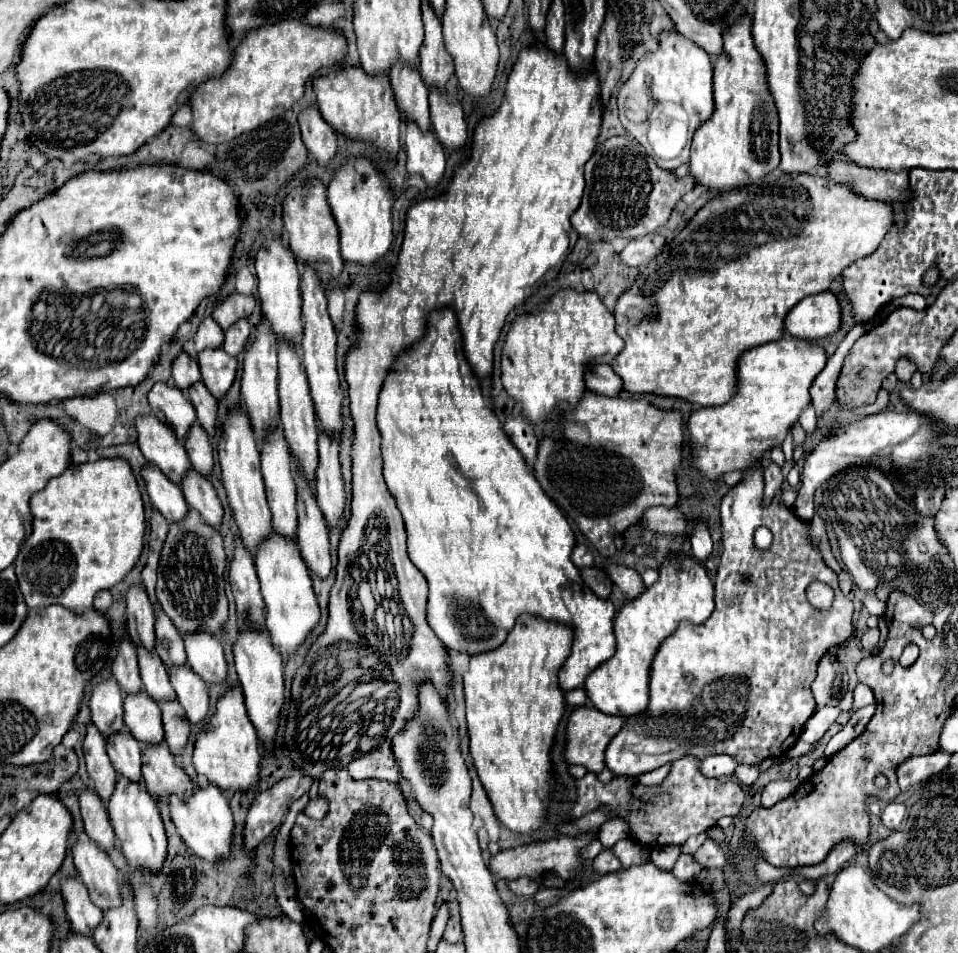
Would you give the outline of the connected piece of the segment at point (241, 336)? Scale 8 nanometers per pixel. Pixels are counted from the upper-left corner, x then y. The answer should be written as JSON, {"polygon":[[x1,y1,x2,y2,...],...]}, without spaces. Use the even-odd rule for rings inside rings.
{"polygon":[[241,319,241,323,233,323,233,327,229,327,229,331,225,331,223,349,229,355,237,357,243,351,247,337,249,337,249,323,247,323,247,319]]}

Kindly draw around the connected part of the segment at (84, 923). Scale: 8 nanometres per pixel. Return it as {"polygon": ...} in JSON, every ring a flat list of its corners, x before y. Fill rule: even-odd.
{"polygon":[[67,877,61,881,61,895,71,927,79,933,91,935,91,931,103,919,103,911,97,905,93,905,93,901,89,899,85,883,81,879]]}

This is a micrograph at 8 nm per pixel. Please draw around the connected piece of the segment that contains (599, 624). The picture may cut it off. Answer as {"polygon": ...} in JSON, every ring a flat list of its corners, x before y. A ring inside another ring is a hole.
{"polygon":[[451,307,435,309,427,317,427,331,423,339,407,347,391,365,389,375,383,381,381,393,379,393,379,407,377,407,377,427,381,431,381,451,383,451,383,475,387,481,387,487,391,495,397,501,397,507,403,515,403,521,407,523,407,553,409,559,415,563,415,567,425,575,427,585,429,585,429,597,427,597,427,623,435,631,435,635,443,641,447,649,461,651,461,653,479,653,479,651,489,651,493,647,499,647,507,633,513,629,515,619,521,613,531,613,539,615,543,619,551,621,561,621,561,623,571,623,575,627,575,639,573,639,571,653,558,673,560,688,567,693,583,685,587,675,595,671,601,663,605,663,613,651,615,651,615,635,613,635,613,619,615,619,615,605,609,599,597,599,591,591,585,589,581,583,581,575,577,567,571,563,571,551,575,545,573,531,563,517,561,509,543,493,541,485,533,477,531,467,525,463,525,457,515,451,513,443,509,441,509,435,503,431,503,423,497,419,495,413,495,403,491,397,485,397,479,385,479,379,475,377,469,361,465,359,463,353,463,337,457,327,457,317]]}

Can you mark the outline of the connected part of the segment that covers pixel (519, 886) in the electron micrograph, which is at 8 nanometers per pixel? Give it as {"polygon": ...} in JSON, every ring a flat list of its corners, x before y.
{"polygon":[[515,879,515,881,509,881,509,889,515,895,527,895,527,897,533,897,539,891,539,887,537,887,537,883,533,883,533,879]]}

